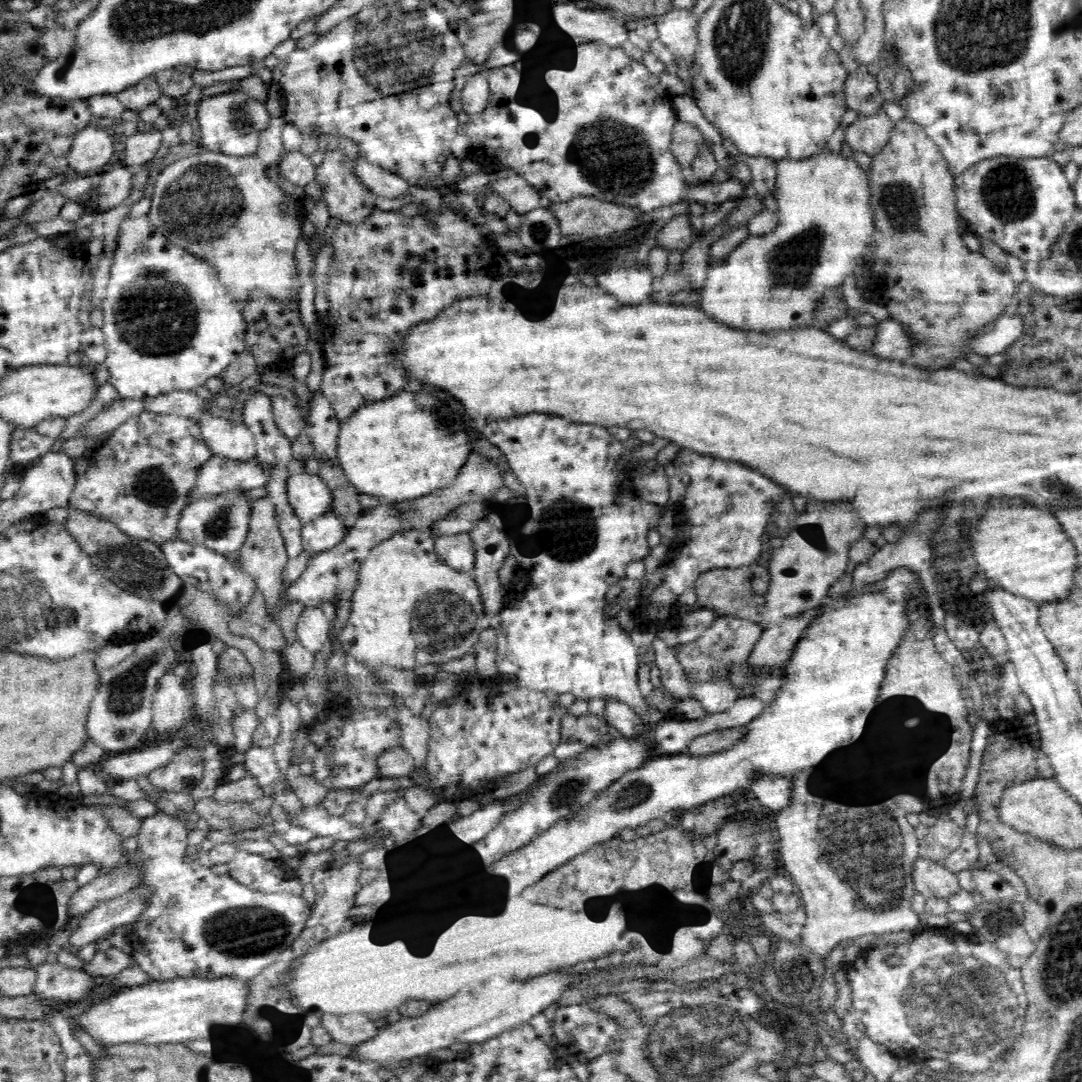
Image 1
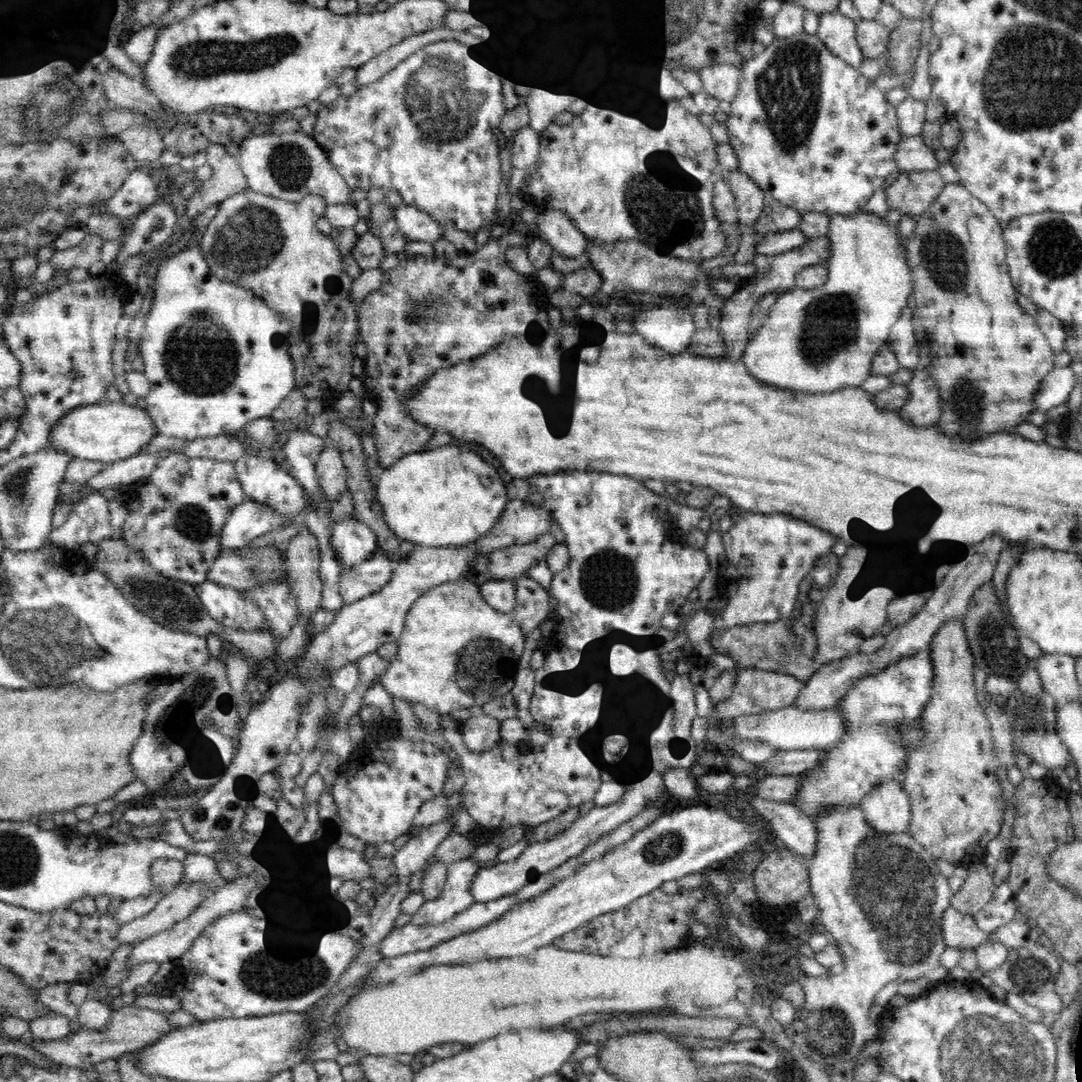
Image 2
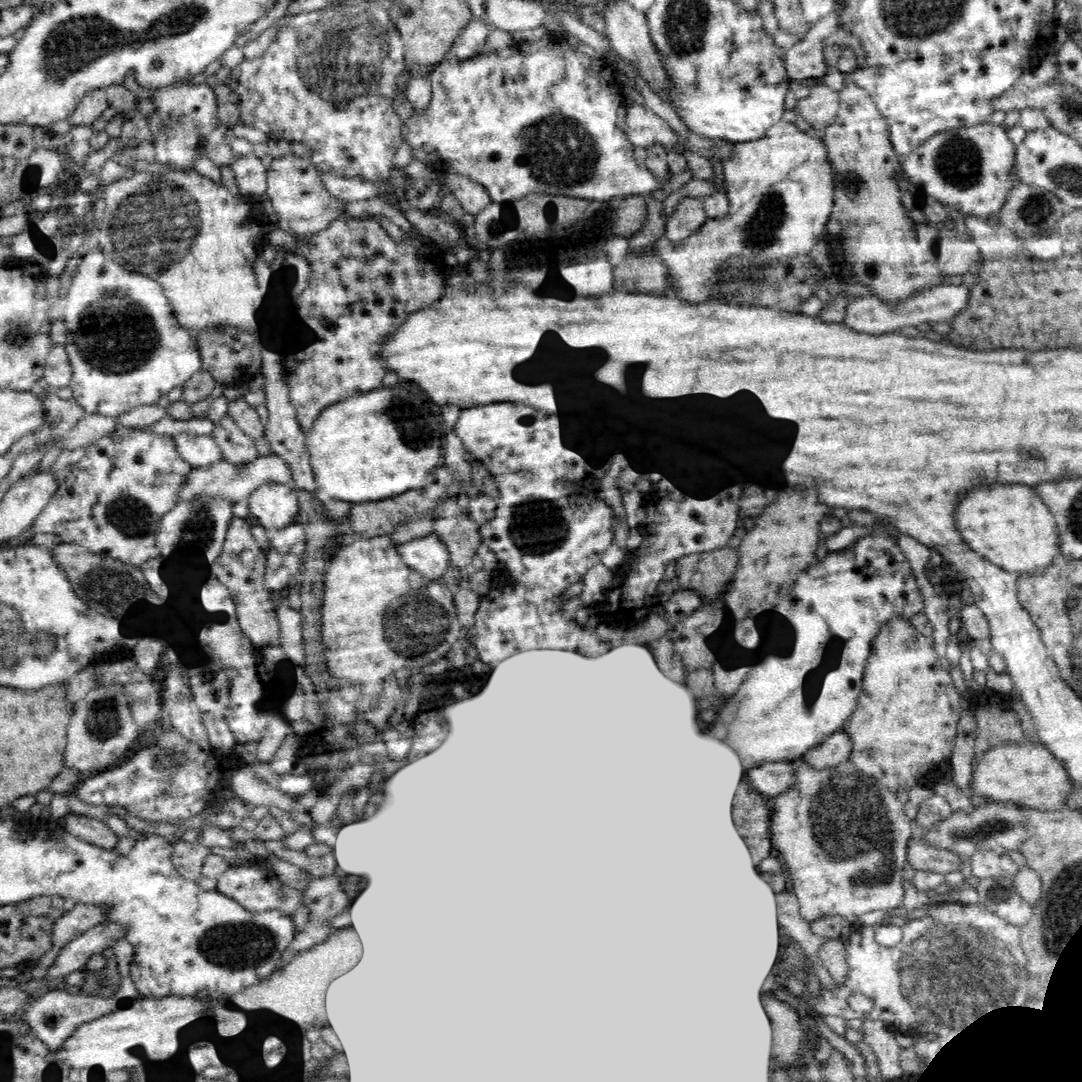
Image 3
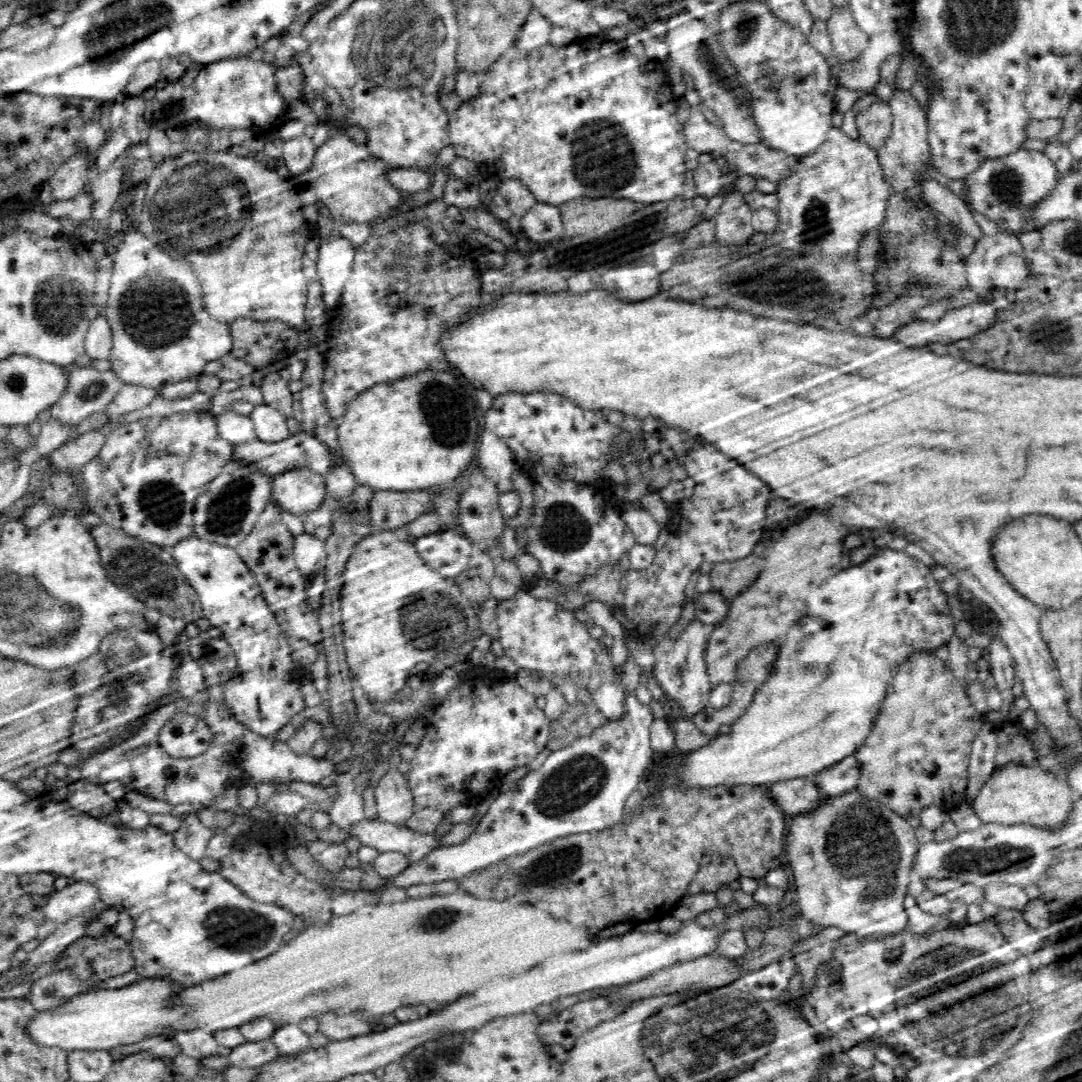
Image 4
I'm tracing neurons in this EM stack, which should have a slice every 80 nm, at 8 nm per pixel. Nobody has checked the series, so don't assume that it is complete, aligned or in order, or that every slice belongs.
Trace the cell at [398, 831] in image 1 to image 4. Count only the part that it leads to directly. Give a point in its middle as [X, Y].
[395, 801]

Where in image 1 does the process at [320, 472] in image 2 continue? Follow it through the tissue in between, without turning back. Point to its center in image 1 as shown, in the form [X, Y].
[288, 417]

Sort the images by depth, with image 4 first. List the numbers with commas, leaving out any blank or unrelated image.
4, 3, 1, 2

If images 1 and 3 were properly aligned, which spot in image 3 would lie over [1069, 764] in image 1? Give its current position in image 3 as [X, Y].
[1054, 731]

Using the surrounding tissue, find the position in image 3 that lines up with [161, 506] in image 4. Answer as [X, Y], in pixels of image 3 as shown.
[132, 526]

